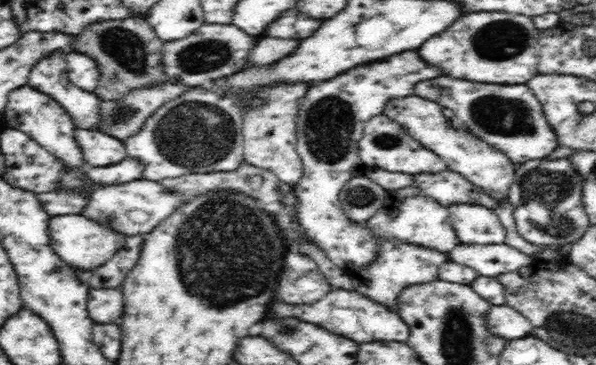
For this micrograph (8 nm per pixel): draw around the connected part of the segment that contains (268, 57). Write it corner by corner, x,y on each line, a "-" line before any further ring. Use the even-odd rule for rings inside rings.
263,34
257,40
256,47
254,47
248,58
244,68
251,67
252,65
269,65
275,63
278,59
289,55
294,52
294,48
300,46
302,40
284,40
278,38
270,38

